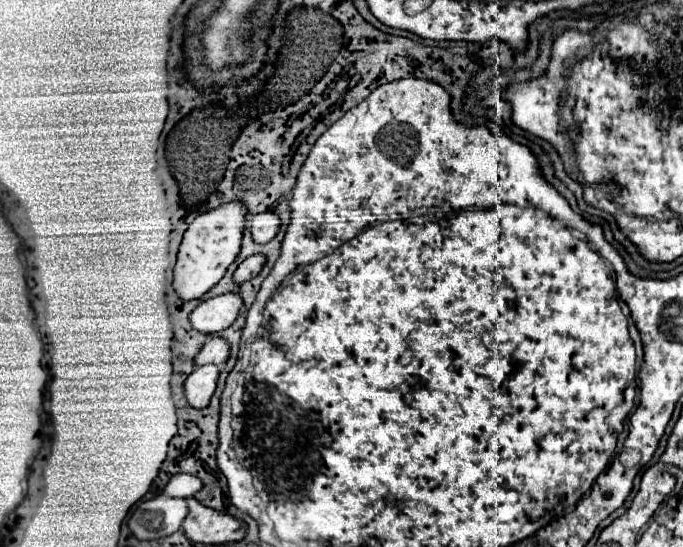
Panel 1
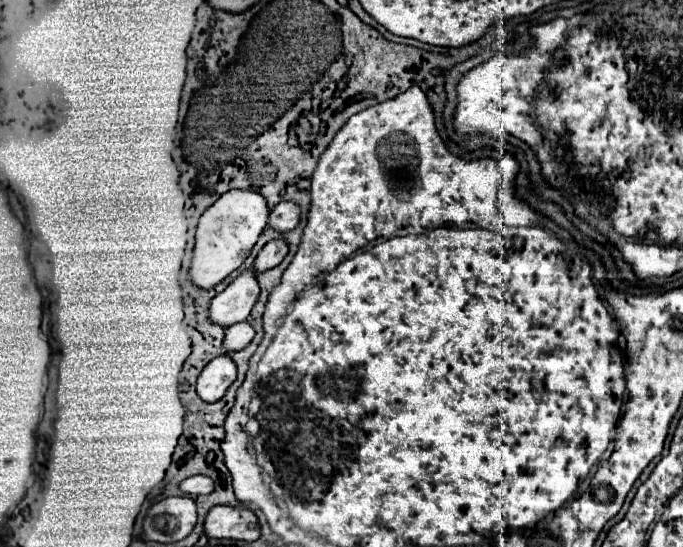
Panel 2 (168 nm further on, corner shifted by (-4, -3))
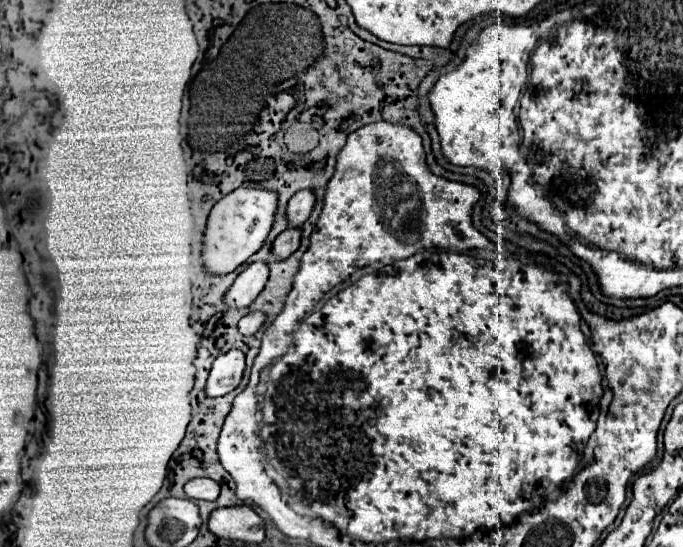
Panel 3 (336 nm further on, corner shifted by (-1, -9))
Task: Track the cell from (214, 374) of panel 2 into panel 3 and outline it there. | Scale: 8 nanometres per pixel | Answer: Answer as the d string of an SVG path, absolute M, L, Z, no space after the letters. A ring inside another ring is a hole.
M229 350L221 356L217 356L217 360L213 362L213 368L209 372L209 380L207 380L207 396L225 396L227 392L235 390L241 382L245 370L245 354L241 350Z

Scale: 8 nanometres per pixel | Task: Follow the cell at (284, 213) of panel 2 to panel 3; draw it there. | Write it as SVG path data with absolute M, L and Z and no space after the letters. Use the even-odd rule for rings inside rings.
M299 190L291 200L289 200L289 206L287 206L287 220L289 220L289 226L293 228L299 228L311 214L313 206L315 206L315 194L311 194L311 190Z

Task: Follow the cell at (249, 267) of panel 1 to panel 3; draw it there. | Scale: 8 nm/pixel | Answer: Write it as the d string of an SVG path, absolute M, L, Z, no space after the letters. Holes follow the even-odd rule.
M287 228L285 232L281 232L275 238L275 242L273 242L273 256L281 258L281 260L291 256L299 248L299 240L301 240L301 230L299 228Z

